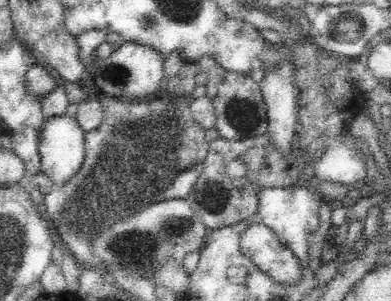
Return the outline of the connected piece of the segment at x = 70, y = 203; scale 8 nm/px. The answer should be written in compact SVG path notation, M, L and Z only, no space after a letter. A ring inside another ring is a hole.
M160 89L151 93L145 100L117 100L99 95L104 103L103 122L93 131L85 134L85 159L80 170L60 186L53 186L49 193L44 195L42 206L49 223L55 225L59 237L67 245L81 268L93 266L93 250L91 243L111 221L119 221L121 217L131 217L133 213L167 199L185 199L193 189L193 183L203 171L203 160L207 157L210 140L203 129L193 118L190 111L192 97L177 97L165 90L165 98L161 99Z

